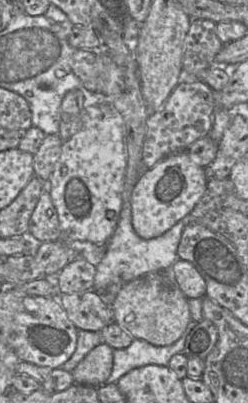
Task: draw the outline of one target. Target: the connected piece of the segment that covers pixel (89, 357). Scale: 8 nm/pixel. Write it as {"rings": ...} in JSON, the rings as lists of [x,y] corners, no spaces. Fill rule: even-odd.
{"rings":[[[102,342],[93,348],[71,371],[75,383],[99,387],[113,368],[113,348]]]}

